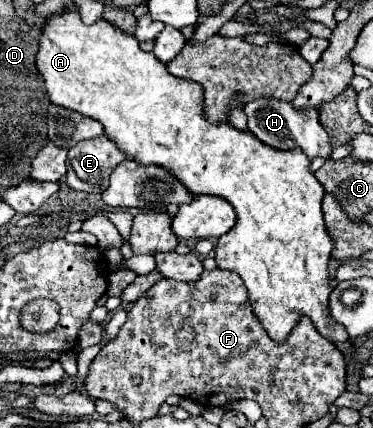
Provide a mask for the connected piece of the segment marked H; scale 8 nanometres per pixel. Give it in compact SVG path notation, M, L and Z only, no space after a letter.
M260 98L260 100L252 100L244 106L244 112L248 116L248 130L262 140L268 146L274 148L300 148L308 158L328 158L332 148L330 148L330 138L326 134L326 130L322 128L320 120L318 120L318 110L316 108L292 108L290 102L284 100L276 100L276 98Z

